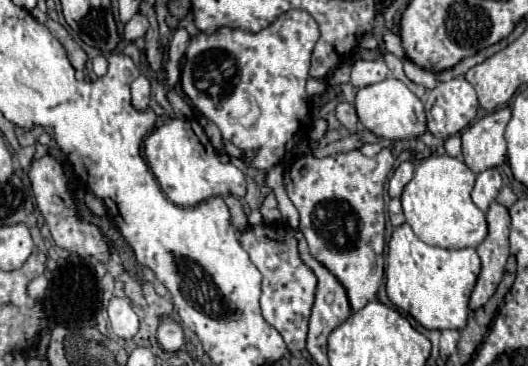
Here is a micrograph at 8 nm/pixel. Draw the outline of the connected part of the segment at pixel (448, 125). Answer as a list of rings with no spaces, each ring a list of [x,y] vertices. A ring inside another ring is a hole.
[[[453,78],[449,82],[441,82],[435,90],[429,92],[429,100],[425,102],[427,112],[427,128],[433,136],[449,138],[461,132],[477,114],[479,102],[475,88],[465,78]],[[435,108],[441,108],[443,118],[437,118]]]

